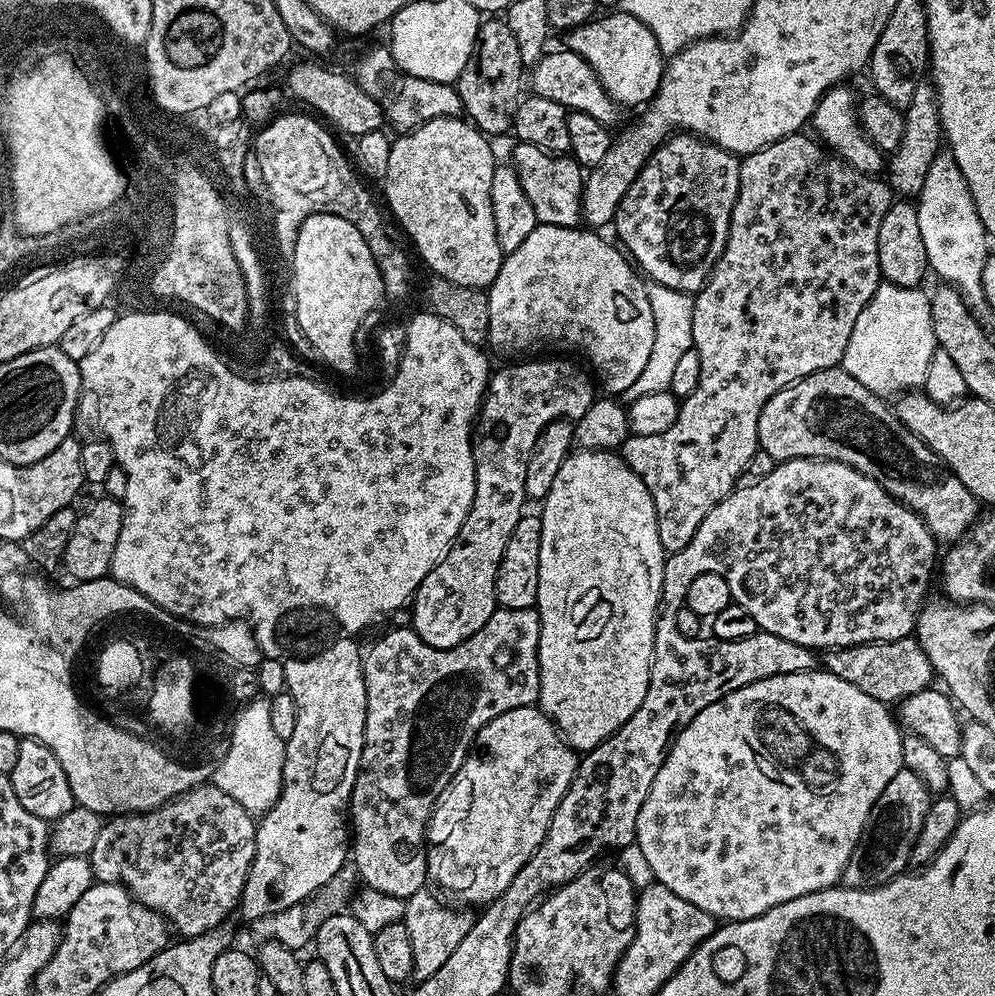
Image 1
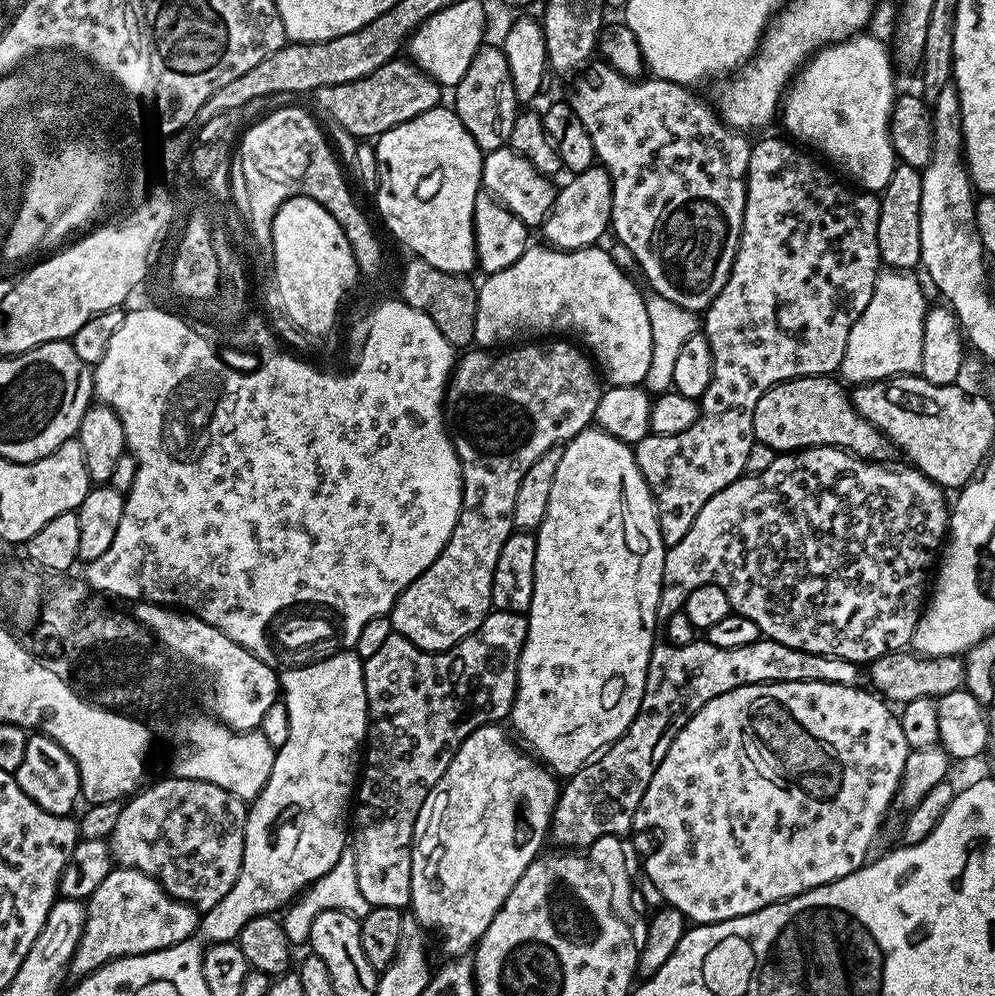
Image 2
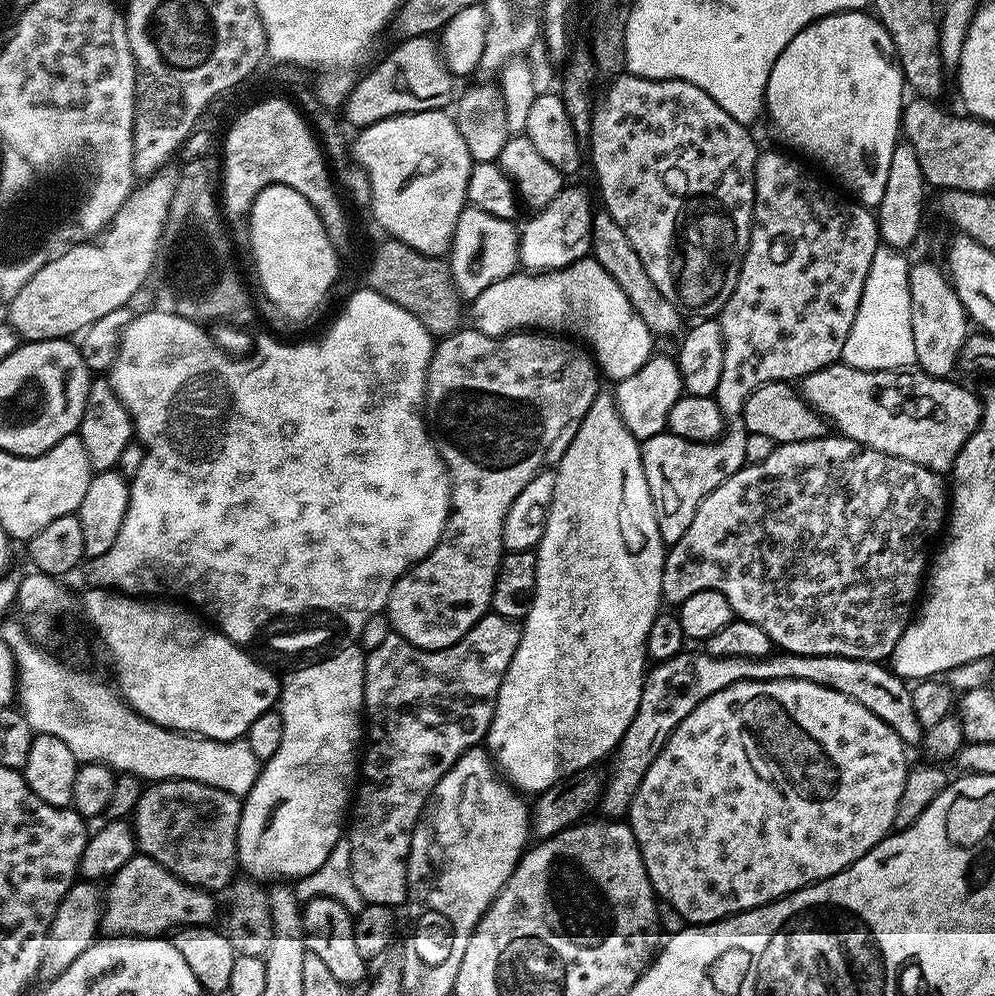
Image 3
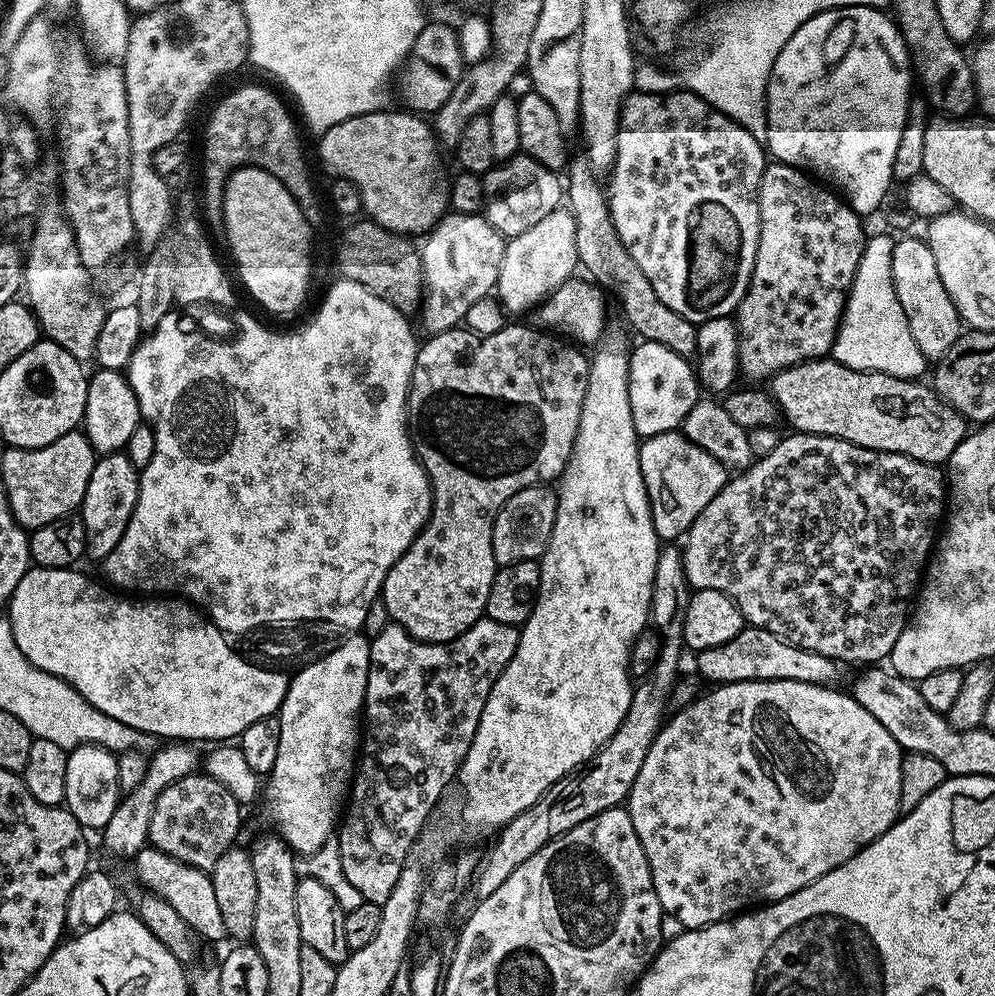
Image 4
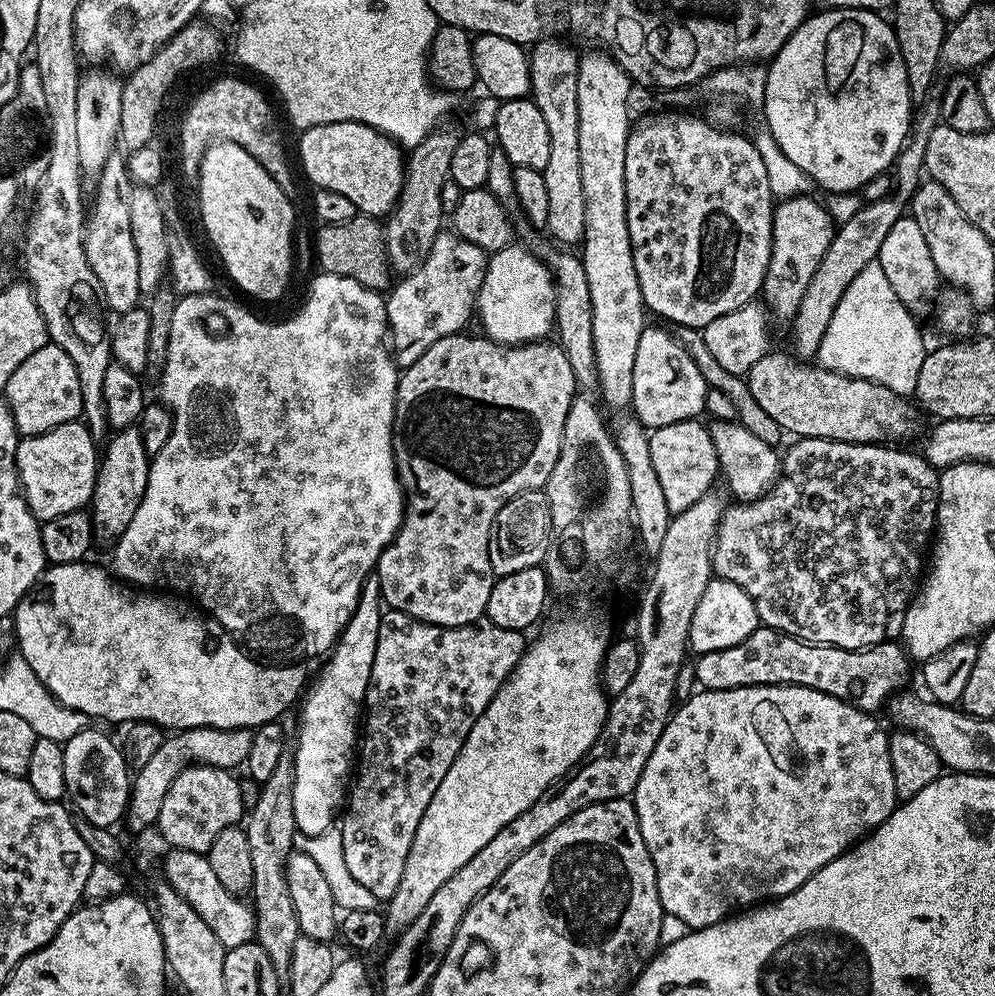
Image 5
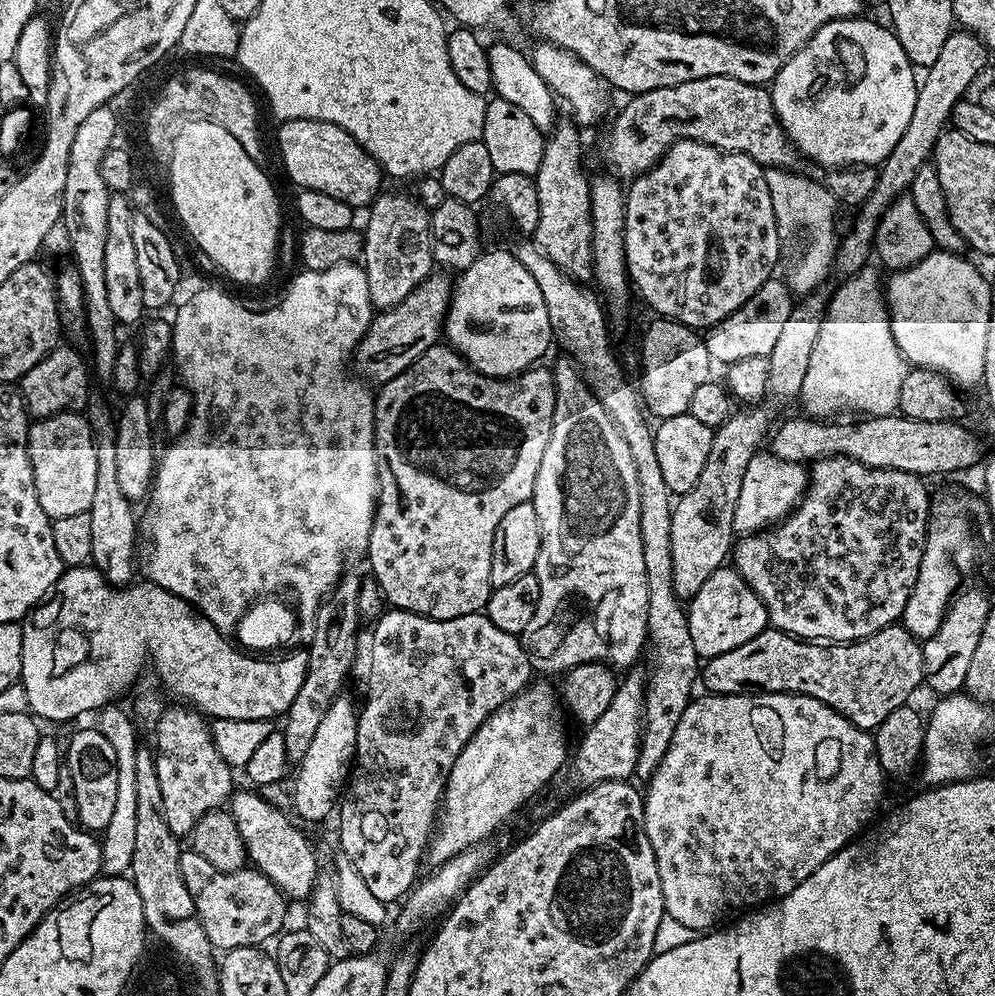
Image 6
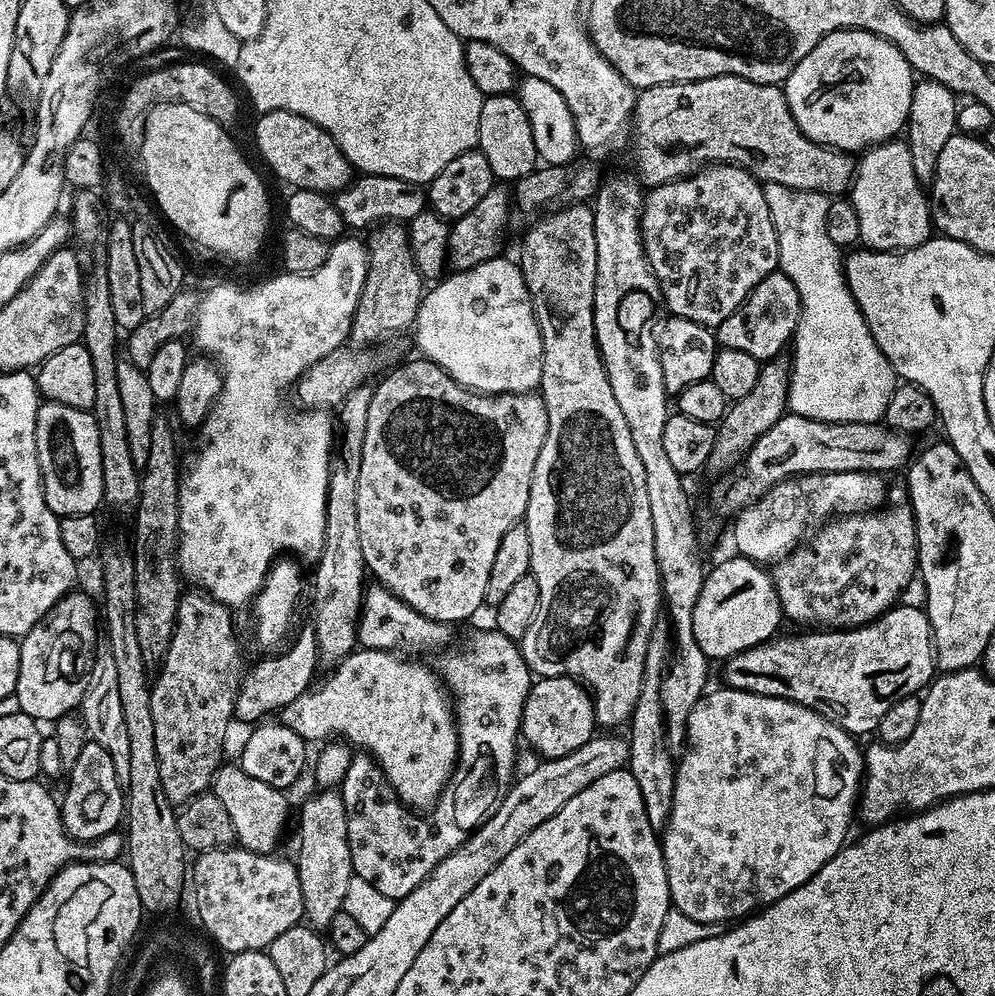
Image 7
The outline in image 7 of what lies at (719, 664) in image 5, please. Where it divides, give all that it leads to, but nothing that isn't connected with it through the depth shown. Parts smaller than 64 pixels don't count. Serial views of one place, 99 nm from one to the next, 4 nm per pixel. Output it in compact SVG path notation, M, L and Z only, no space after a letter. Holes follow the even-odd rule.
M903 604L889 608L871 624L845 627L843 630L808 630L805 636L780 634L758 646L742 650L723 661L723 683L743 692L793 700L796 704L815 708L821 714L839 718L840 728L857 738L863 738L867 732L875 733L878 722L882 722L882 714L890 710L892 703L927 689L934 676L932 627L927 611L923 607L911 608Z

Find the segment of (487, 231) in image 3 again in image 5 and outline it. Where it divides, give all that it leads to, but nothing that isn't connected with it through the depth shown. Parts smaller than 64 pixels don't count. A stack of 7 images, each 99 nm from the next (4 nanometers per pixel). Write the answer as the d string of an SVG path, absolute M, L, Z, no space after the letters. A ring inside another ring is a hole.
M441 230L438 238L434 238L434 246L430 246L430 254L426 254L416 271L391 285L386 296L390 351L401 369L418 362L434 342L467 329L464 327L468 319L473 319L488 258L489 253L474 246L474 242L463 240L455 231Z

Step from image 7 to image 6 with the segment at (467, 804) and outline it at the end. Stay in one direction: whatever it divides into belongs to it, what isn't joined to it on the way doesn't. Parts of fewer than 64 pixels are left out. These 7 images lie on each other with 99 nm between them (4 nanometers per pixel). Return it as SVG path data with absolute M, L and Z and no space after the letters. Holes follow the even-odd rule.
M389 607L380 613L373 628L376 629L372 632L372 661L368 664L368 701L365 702L364 708L362 704L358 712L356 754L347 785L342 793L342 799L338 804L340 848L344 851L341 852L343 859L350 861L354 870L358 870L358 874L362 874L362 879L366 881L366 887L384 904L392 906L395 905L395 900L400 902L407 897L421 875L420 863L422 865L425 863L428 842L432 839L433 831L438 824L438 813L444 798L444 788L448 784L448 775L458 754L468 745L470 738L478 728L486 722L488 715L494 710L498 710L498 706L505 704L512 696L517 696L523 688L528 687L533 679L534 669L528 660L528 655L519 636L506 634L506 630L498 630L498 626L494 626L494 622L490 622L490 618L483 611L462 614L462 618L431 620L413 612L404 612L401 608ZM404 715L408 715L412 719L412 725L409 728L404 728L408 724Z

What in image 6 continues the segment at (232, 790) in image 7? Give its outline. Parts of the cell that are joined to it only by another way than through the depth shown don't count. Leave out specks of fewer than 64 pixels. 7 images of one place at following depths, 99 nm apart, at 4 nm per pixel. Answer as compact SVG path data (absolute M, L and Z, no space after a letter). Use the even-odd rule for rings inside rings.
M233 791L230 811L234 822L238 822L238 830L244 839L249 861L262 875L277 884L289 901L307 901L314 890L318 867L316 868L316 852L299 828L301 825L291 815L288 817L282 809L275 808L266 797L259 796L256 792Z

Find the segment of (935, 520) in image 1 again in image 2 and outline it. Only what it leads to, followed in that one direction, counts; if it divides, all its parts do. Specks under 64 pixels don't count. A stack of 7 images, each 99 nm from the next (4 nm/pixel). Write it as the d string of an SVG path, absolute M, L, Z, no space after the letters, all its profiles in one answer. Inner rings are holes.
M796 376L766 390L766 394L758 398L758 406L754 406L752 434L755 443L770 446L778 454L798 452L801 448L842 448L862 460L891 461L892 440L857 414L845 385L839 379L832 379L836 378Z

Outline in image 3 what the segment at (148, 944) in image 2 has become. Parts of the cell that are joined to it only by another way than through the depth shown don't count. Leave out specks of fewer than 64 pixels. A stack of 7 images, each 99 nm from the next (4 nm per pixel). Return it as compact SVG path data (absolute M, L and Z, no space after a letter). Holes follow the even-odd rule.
M137 854L107 881L100 927L105 937L149 936L160 938L173 930L211 925L217 897L204 888L182 882L154 858Z

